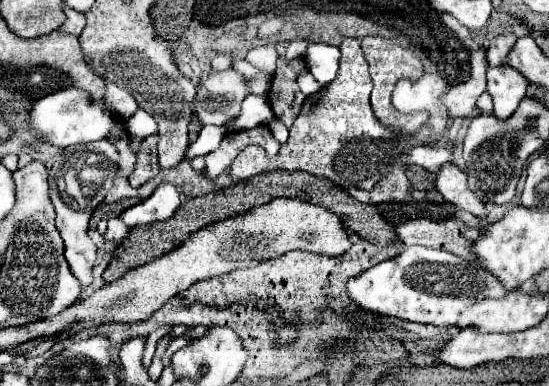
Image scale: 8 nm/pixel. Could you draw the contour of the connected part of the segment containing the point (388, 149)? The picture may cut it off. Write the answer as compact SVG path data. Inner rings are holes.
M344 39L340 45L340 69L332 83L328 83L318 93L306 97L300 117L296 117L290 127L290 137L282 145L280 153L274 157L266 157L264 149L258 145L248 145L228 169L232 179L244 181L252 175L260 175L264 171L306 171L310 175L318 175L330 179L338 187L358 187L372 189L380 179L392 173L392 163L404 155L408 149L418 145L428 145L428 137L432 137L432 129L424 125L420 133L412 137L400 137L394 129L384 127L370 107L370 91L372 79L368 75L368 63L360 49L358 39ZM380 141L380 155L378 155Z

